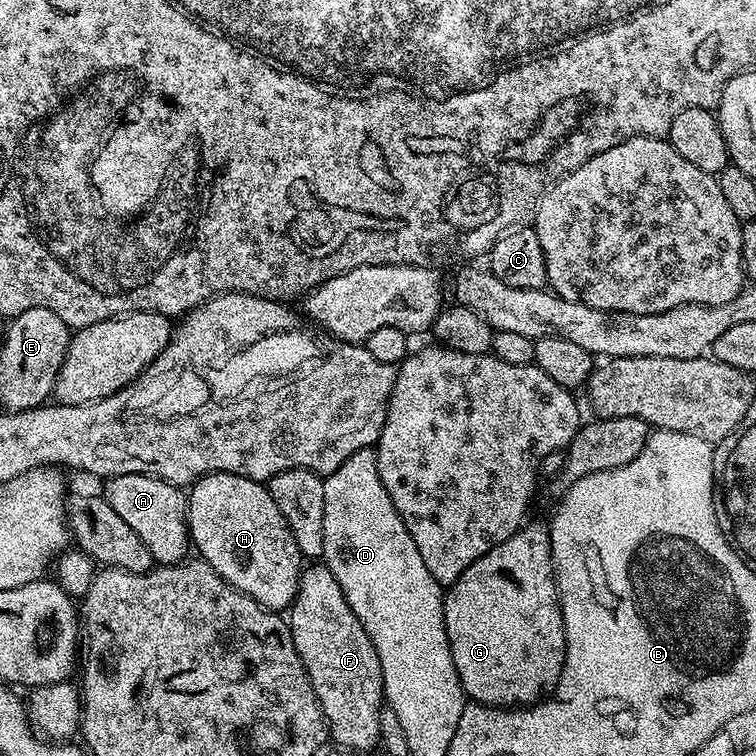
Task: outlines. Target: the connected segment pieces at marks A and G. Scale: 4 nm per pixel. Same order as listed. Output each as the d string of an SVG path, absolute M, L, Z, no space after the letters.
M142 474L110 476L103 484L104 500L110 502L114 511L122 517L122 522L126 522L126 526L138 534L157 565L179 564L189 555L188 497L183 487Z
M525 523L506 542L494 546L478 562L471 564L444 593L444 621L446 622L446 638L450 642L450 654L454 658L454 670L458 670L460 684L469 701L477 704L489 704L492 708L522 708L540 703L551 697L558 686L558 678L564 669L566 654L566 638L564 637L564 619L560 609L560 591L556 588L556 571L552 565L552 533L540 524Z

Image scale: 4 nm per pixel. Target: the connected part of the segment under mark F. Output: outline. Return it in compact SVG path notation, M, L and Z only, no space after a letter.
M309 563L301 571L300 585L296 591L296 597L292 600L287 622L292 629L294 646L302 658L302 666L310 678L320 709L324 711L324 721L328 724L331 739L333 741L336 739L344 748L357 748L360 752L368 752L374 746L376 748L381 743L380 709L386 704L382 666L378 662L374 642L370 642L362 622L358 622L354 610L350 610L350 602L346 602L346 594L342 594L342 586L338 586L338 578L330 574L330 570L324 563Z

